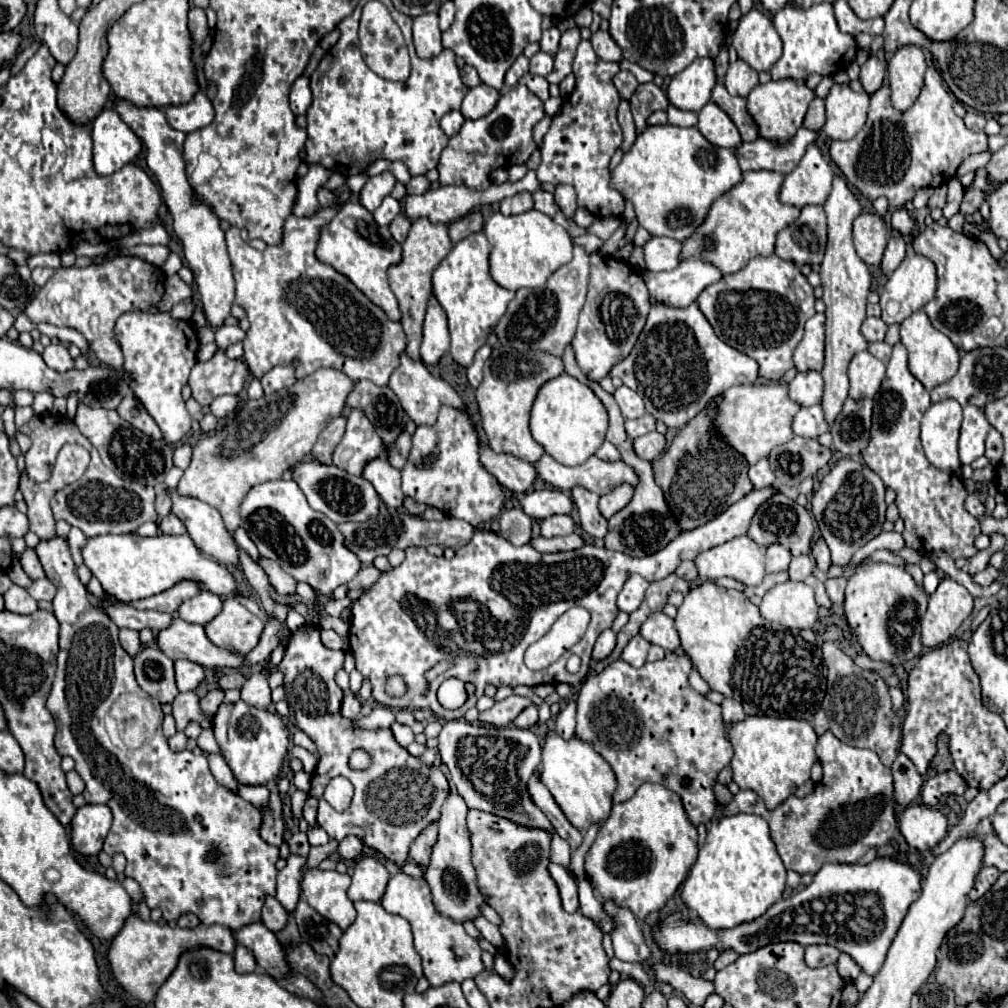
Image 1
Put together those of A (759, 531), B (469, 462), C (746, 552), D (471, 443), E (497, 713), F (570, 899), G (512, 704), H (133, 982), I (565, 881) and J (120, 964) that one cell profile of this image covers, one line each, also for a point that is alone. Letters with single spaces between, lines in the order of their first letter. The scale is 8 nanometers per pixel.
A
B D
C
E G
F I
H J

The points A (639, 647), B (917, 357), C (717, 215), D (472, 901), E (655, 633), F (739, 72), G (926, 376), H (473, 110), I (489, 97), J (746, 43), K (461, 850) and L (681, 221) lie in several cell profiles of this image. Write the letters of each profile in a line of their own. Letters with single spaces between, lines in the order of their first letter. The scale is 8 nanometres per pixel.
A
B G
C
D K
E
F
H I
J
L

